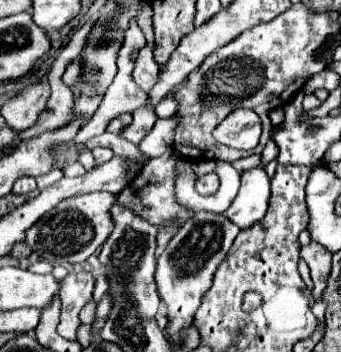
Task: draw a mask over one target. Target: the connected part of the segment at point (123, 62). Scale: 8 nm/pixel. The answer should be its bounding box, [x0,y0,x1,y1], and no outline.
[73,19,147,145]

